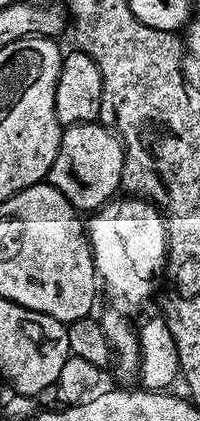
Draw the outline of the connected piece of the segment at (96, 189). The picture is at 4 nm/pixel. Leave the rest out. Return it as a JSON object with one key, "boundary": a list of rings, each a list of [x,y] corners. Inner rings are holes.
{"boundary":[[[102,123],[65,126],[56,151],[56,159],[52,163],[48,174],[48,184],[56,187],[56,191],[60,191],[60,195],[64,195],[64,199],[68,199],[68,203],[72,203],[74,208],[79,211],[101,209],[107,201],[117,194],[114,192],[119,192],[122,184],[122,168],[124,167],[126,150],[122,148],[122,138],[118,136],[117,132],[110,130],[109,133],[105,128],[109,129]]]}

